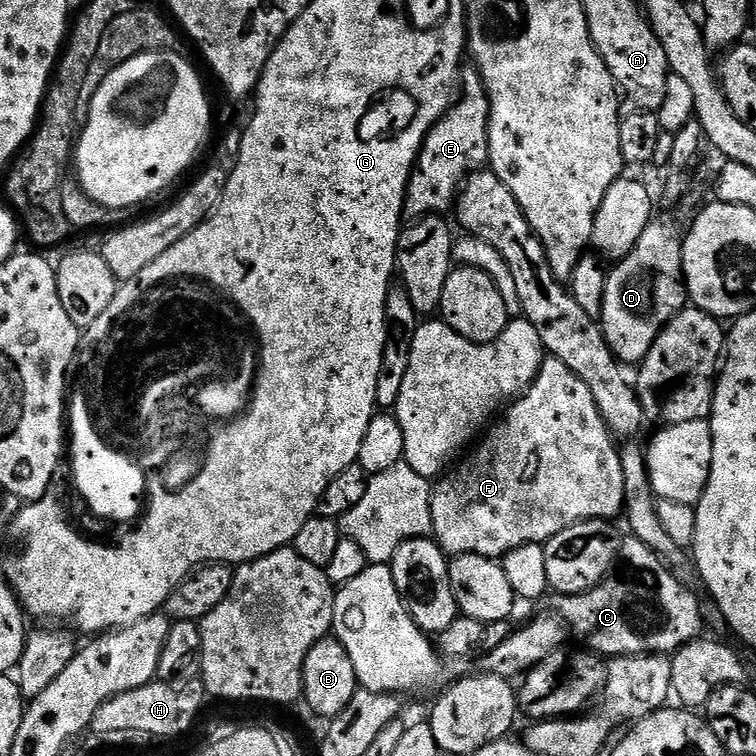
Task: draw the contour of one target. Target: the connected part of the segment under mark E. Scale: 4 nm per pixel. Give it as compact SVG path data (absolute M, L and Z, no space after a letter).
M475 67L463 69L462 83L452 107L426 134L424 144L416 155L416 165L408 179L404 198L404 220L421 220L429 214L444 214L455 205L456 197L469 172L488 164L488 119L490 102L484 79Z

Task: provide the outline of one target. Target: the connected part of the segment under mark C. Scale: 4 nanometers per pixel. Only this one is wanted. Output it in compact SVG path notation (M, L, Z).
M630 534L625 535L620 541L620 551L616 558L616 563L611 572L596 584L590 590L580 593L578 596L565 596L561 595L560 600L554 608L555 615L559 616L561 620L564 621L567 631L572 632L581 640L583 647L585 649L591 650L593 653L599 654L604 658L615 658L617 656L642 656L645 654L671 654L676 651L676 649L682 647L684 644L689 644L691 640L697 639L701 635L700 628L705 627L704 613L702 611L702 603L687 588L685 581L681 577L677 576L667 564L664 563L662 558L658 558L658 554L654 554L654 550L650 550L650 546L646 546L646 542L638 542L638 538L634 538Z

